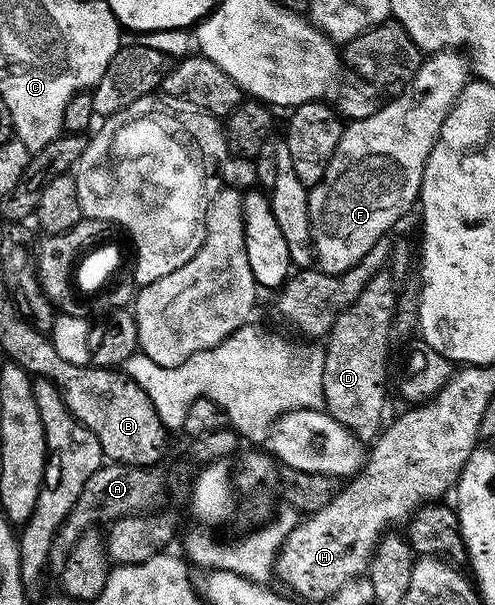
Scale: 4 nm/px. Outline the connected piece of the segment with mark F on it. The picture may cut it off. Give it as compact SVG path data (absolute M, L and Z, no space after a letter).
M445 51L425 56L420 69L404 90L381 104L380 110L369 118L348 121L342 139L326 167L326 175L308 191L308 211L312 232L314 261L325 273L339 274L354 267L374 243L391 234L396 221L417 204L420 184L428 156L436 146L442 123L450 115L452 104L470 80L470 62L463 52Z

